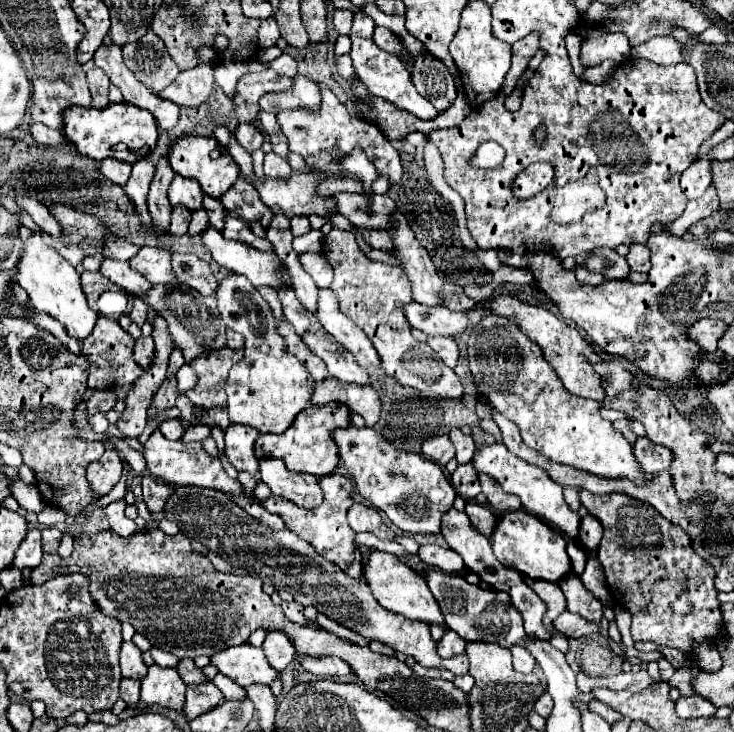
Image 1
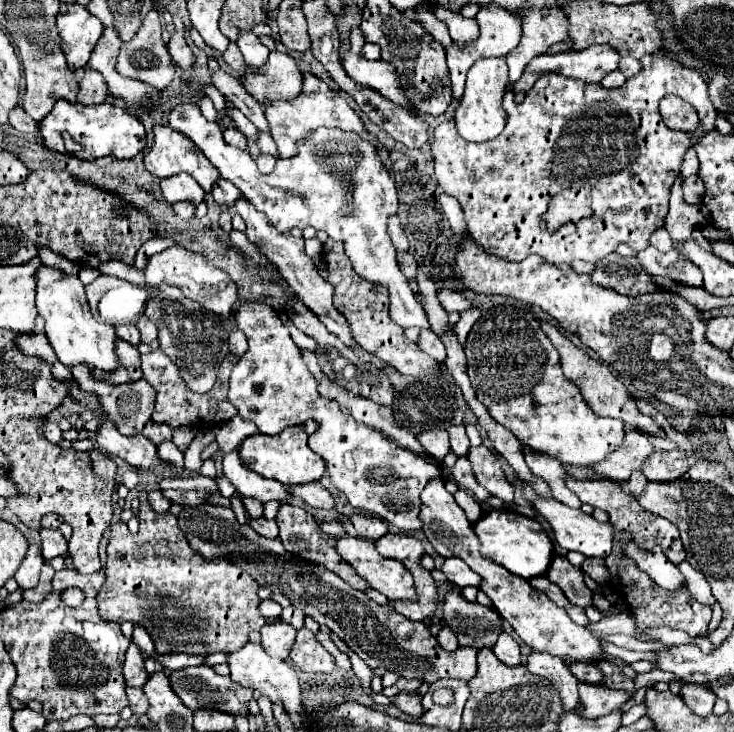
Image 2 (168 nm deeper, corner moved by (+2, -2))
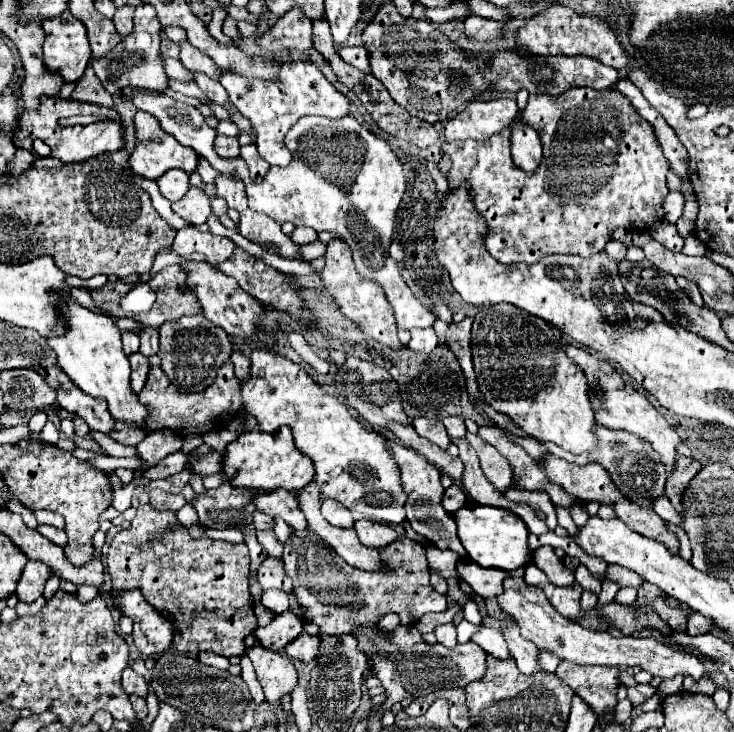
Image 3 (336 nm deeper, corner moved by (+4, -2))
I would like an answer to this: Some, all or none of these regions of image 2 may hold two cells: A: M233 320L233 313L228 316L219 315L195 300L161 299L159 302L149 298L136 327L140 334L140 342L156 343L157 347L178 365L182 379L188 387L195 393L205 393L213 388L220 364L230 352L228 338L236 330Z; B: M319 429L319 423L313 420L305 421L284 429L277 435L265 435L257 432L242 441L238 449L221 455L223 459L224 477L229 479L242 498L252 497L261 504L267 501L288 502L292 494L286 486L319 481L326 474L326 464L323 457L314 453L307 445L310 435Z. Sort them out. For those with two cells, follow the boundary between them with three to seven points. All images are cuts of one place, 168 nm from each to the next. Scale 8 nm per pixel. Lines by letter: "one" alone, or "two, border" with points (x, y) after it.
A: two, border (143, 314), (157, 328), (156, 343)
B: two, border (238, 449), (239, 459), (252, 471), (269, 479), (276, 479), (286, 485)

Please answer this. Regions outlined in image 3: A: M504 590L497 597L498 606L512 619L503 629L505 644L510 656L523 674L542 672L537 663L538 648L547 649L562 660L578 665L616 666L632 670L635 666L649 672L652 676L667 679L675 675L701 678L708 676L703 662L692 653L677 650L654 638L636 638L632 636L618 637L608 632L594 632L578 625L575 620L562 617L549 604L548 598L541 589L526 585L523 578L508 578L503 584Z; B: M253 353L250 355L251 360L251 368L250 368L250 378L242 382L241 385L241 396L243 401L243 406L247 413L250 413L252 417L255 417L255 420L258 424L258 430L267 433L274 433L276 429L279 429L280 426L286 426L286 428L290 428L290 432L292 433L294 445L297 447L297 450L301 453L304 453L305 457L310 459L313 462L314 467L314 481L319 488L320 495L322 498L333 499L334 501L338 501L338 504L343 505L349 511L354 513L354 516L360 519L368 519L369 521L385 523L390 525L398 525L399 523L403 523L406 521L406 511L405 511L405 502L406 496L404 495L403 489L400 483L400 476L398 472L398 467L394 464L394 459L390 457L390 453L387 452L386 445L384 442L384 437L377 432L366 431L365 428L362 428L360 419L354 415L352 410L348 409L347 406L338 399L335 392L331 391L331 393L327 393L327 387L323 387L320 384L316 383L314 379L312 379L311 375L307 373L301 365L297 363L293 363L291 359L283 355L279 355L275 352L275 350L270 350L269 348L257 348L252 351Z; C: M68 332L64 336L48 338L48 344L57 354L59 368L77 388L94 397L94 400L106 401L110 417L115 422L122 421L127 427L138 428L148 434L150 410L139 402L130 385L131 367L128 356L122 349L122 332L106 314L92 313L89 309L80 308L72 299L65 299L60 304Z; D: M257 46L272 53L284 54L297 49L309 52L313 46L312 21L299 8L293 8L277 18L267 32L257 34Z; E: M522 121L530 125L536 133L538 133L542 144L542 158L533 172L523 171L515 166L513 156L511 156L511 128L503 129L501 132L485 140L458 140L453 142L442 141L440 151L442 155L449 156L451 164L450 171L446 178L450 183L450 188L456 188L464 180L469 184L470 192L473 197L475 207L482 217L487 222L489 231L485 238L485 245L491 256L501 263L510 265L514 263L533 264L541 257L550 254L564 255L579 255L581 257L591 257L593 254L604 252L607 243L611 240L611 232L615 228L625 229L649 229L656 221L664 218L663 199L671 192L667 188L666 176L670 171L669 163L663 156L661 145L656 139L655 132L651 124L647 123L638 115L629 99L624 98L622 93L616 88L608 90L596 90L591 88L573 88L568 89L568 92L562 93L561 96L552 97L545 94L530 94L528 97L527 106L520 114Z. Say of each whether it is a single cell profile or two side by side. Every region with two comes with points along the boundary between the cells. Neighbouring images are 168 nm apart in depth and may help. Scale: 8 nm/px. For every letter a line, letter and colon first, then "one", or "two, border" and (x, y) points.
A: two, border (512, 621), (516, 623), (520, 634), (530, 640), (537, 648)
B: one
C: one
D: one
E: one

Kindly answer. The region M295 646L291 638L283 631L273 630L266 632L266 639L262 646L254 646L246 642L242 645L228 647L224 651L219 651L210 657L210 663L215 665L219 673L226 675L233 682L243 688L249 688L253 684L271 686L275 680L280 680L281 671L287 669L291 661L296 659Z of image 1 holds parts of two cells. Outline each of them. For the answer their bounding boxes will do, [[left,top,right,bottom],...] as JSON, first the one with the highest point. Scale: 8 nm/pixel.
[[262,630,297,672],[210,642,281,688]]

